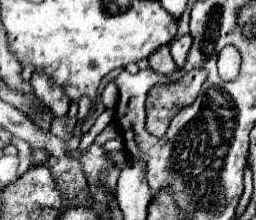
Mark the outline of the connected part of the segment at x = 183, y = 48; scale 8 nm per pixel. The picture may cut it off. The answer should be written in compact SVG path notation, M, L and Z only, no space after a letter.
M183 35L183 37L171 41L171 55L173 55L173 61L177 63L177 67L183 67L189 47L191 47L191 37L189 35Z

